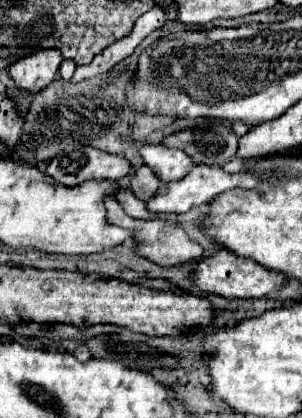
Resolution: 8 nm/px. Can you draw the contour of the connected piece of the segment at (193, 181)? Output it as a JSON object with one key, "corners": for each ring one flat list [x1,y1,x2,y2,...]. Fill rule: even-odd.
{"corners":[[192,166,190,174,186,174,186,178,178,180,178,182,162,182,160,188,156,190,156,194,146,202,146,208,154,214,186,214,190,208,194,206,202,206,208,204,214,196,232,190,232,188,254,188,260,182,260,176,252,174,252,172,238,172,238,174,228,174,222,168,208,168,208,166]]}

